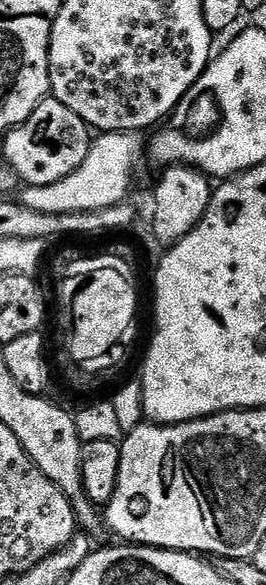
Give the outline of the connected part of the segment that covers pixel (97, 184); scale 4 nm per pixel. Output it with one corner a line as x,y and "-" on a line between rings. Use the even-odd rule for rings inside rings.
98,132
92,138
89,154
67,179
59,179
59,183
50,185
30,185
22,188
19,193
20,204
26,205
40,213
90,213
100,209
110,209
122,204
133,185
133,168
137,165
137,156
143,153
143,137
141,133
103,133

